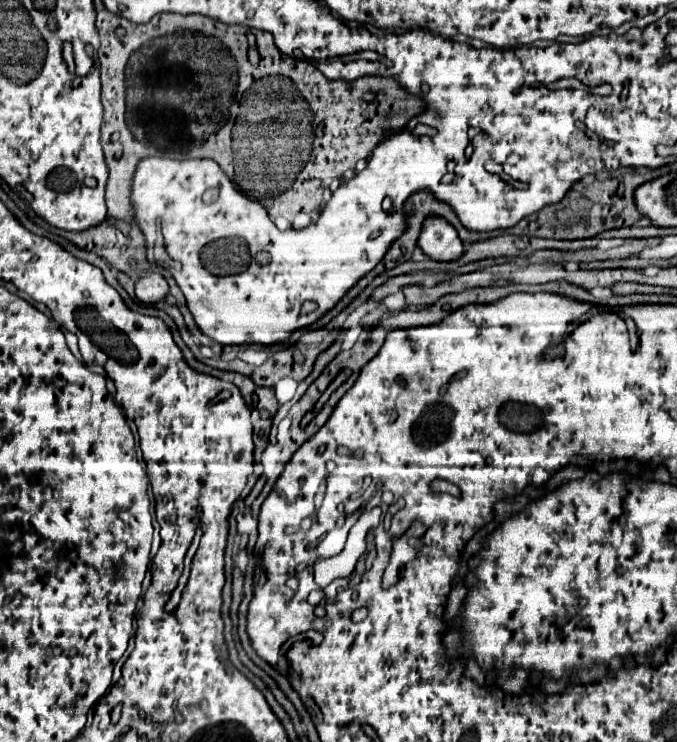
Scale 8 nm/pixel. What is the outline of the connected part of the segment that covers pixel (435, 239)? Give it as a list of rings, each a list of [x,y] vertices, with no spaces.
[[[428,218],[420,234],[418,246],[426,256],[438,262],[452,262],[464,254],[462,240],[444,218]]]

